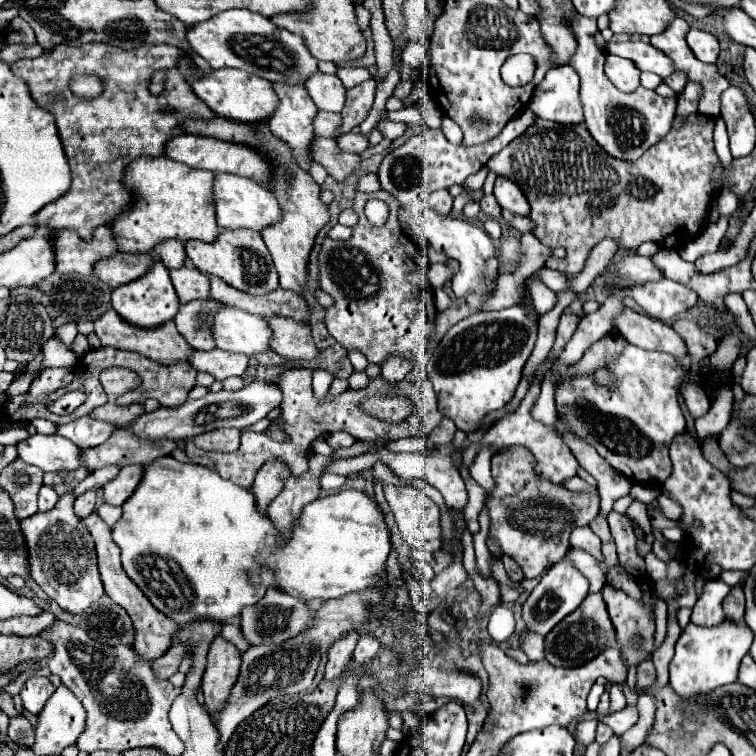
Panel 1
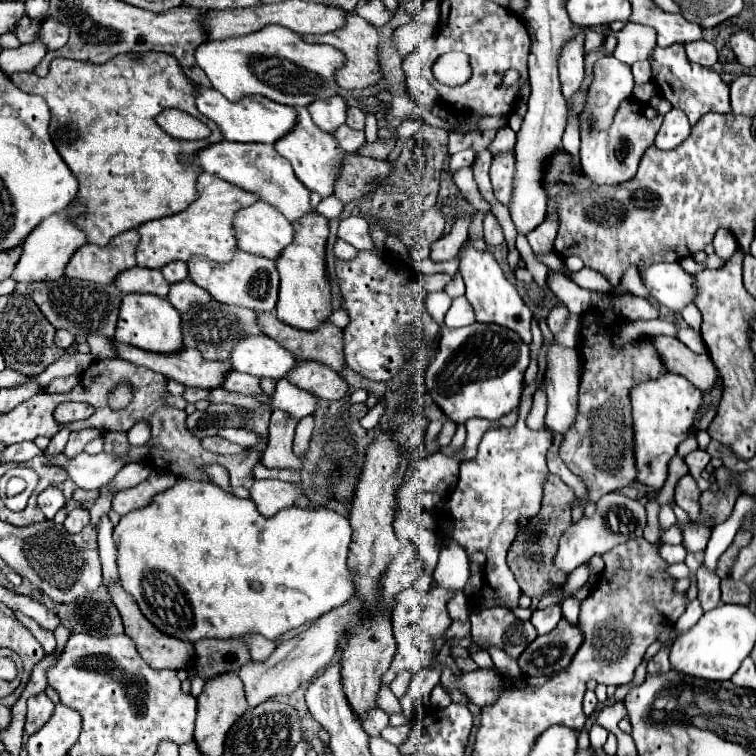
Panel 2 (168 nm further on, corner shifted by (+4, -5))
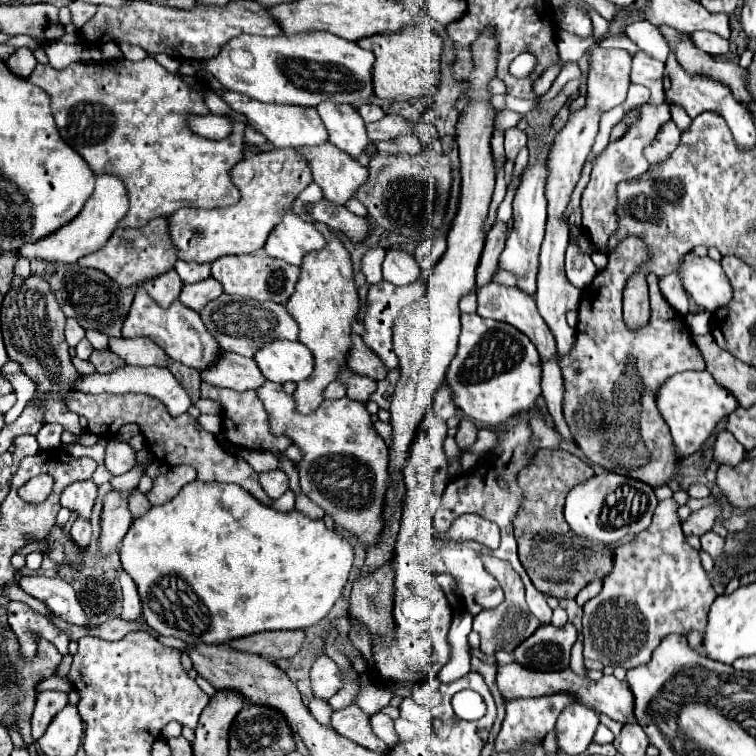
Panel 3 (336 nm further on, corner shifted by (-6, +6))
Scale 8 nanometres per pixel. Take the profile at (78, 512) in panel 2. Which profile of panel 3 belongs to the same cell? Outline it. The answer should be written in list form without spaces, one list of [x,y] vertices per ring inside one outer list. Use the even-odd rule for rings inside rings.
[[[74,520],[70,536],[74,540],[74,544],[80,550],[86,550],[90,546],[90,538],[92,538],[92,530],[90,530],[90,522],[88,520]]]

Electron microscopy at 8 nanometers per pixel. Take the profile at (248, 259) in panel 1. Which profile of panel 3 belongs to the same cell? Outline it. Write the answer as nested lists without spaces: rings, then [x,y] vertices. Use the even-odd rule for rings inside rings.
[[[258,250],[246,256],[222,256],[222,260],[214,260],[212,278],[216,278],[224,286],[226,294],[286,304],[300,278],[300,268],[294,268],[282,260],[268,256],[266,250]]]

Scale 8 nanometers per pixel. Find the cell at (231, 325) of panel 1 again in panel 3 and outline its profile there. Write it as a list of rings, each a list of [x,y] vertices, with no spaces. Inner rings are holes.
[[[276,340],[260,348],[254,356],[260,372],[270,382],[302,382],[314,370],[314,356],[302,342]]]

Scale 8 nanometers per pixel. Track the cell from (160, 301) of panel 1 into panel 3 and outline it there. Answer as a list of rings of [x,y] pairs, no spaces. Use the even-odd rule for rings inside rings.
[[[144,288],[136,290],[132,308],[128,312],[128,318],[122,326],[122,336],[124,338],[136,338],[136,336],[146,336],[150,338],[154,344],[158,344],[172,360],[182,362],[188,368],[194,368],[198,372],[212,368],[218,358],[222,356],[222,348],[218,344],[218,340],[206,330],[204,322],[200,320],[200,314],[186,308],[184,304],[180,304],[178,300],[168,308],[158,308],[158,304],[154,300],[150,300],[148,292]]]

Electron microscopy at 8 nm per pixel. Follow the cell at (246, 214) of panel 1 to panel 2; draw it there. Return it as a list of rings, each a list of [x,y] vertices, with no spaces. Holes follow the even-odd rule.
[[[264,201],[238,209],[232,225],[238,247],[248,253],[264,255],[266,259],[276,259],[280,251],[294,239],[292,223],[280,215],[276,207]]]

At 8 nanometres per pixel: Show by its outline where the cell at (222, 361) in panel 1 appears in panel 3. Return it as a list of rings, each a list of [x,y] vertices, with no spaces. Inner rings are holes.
[[[266,382],[262,388],[258,388],[258,398],[264,402],[264,408],[268,412],[270,432],[274,436],[288,436],[292,444],[302,450],[302,460],[296,464],[302,494],[308,496],[314,504],[318,504],[328,516],[332,516],[340,528],[356,536],[364,544],[364,548],[374,546],[384,528],[382,506],[386,504],[386,492],[388,492],[388,484],[386,484],[388,482],[388,448],[384,440],[378,436],[366,406],[352,402],[348,398],[340,398],[340,400],[324,400],[312,414],[300,414],[296,410],[294,396],[286,394],[282,386],[274,382]]]

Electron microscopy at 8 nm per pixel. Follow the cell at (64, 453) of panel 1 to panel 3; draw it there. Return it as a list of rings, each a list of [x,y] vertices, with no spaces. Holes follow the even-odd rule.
[[[110,440],[108,448],[106,448],[106,468],[118,476],[118,474],[126,474],[128,470],[132,470],[136,466],[136,452],[128,442],[120,442],[120,440]]]

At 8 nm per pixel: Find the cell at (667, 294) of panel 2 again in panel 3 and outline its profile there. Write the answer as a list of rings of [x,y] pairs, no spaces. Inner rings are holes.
[[[686,254],[678,268],[686,292],[708,312],[724,308],[732,300],[732,286],[718,262]]]

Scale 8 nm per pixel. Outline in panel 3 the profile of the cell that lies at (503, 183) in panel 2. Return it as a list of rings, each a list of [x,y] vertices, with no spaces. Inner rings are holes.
[[[508,128],[506,130],[506,140],[504,140],[504,148],[506,148],[506,158],[514,160],[516,154],[526,146],[526,132],[518,130],[518,128]]]

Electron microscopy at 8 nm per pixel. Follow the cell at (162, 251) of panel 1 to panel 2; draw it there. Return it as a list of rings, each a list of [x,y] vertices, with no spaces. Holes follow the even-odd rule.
[[[174,261],[174,263],[168,263],[166,267],[162,267],[162,273],[168,283],[176,283],[176,281],[184,281],[188,277],[188,267],[186,267],[186,263]]]

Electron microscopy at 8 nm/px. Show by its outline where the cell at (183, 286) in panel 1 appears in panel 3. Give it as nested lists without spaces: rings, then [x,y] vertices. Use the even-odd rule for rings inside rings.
[[[206,278],[206,282],[186,284],[180,292],[180,302],[196,312],[200,312],[210,300],[216,300],[222,294],[222,286],[214,278]]]

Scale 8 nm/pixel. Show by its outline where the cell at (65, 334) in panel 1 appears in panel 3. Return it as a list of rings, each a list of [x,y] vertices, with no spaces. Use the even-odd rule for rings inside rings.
[[[86,330],[86,338],[94,346],[94,350],[100,350],[100,352],[108,350],[108,336],[106,334],[94,332],[94,330]]]

